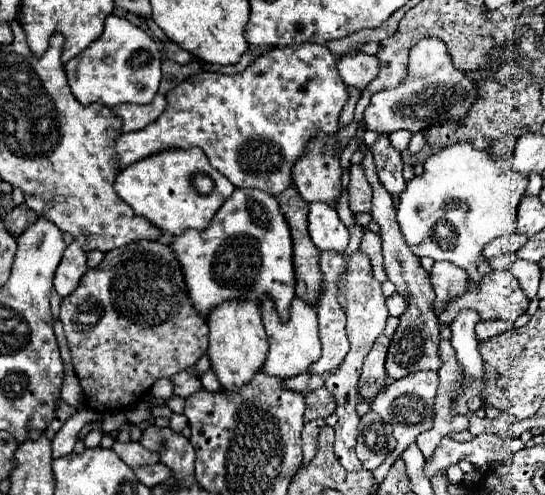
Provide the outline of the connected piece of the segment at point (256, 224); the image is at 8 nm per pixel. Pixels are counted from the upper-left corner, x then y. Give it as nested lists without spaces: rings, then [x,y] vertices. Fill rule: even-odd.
[[[237,188],[225,204],[219,208],[215,218],[211,220],[209,228],[205,230],[185,230],[181,236],[175,236],[171,242],[177,260],[183,266],[185,282],[189,296],[197,310],[207,316],[211,308],[225,300],[255,300],[259,302],[265,294],[269,294],[275,302],[275,308],[281,318],[289,316],[289,304],[295,296],[295,276],[293,276],[293,246],[291,246],[291,234],[289,226],[279,212],[279,204],[271,194],[263,194],[261,190],[241,190]],[[253,206],[261,206],[259,218],[253,214]]]

